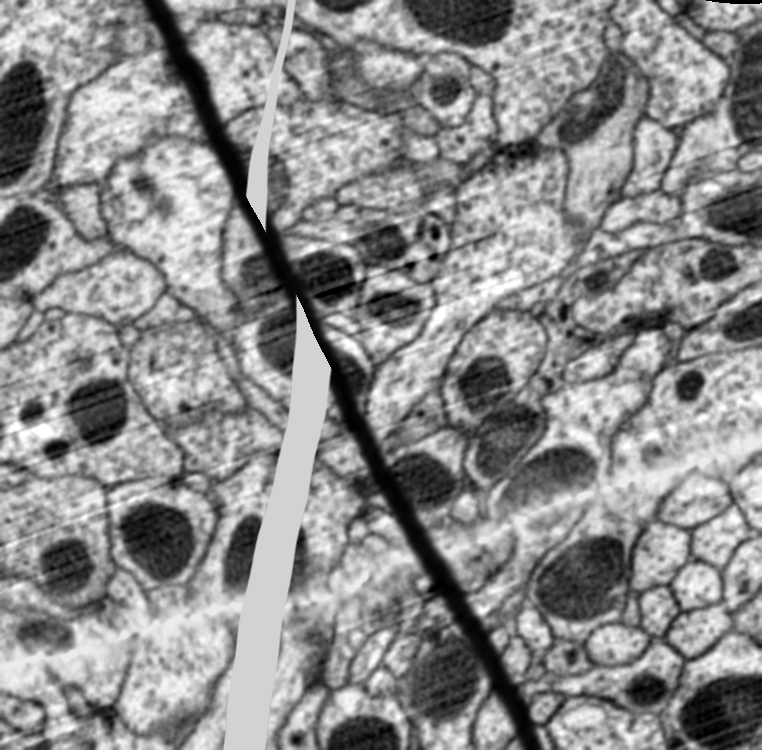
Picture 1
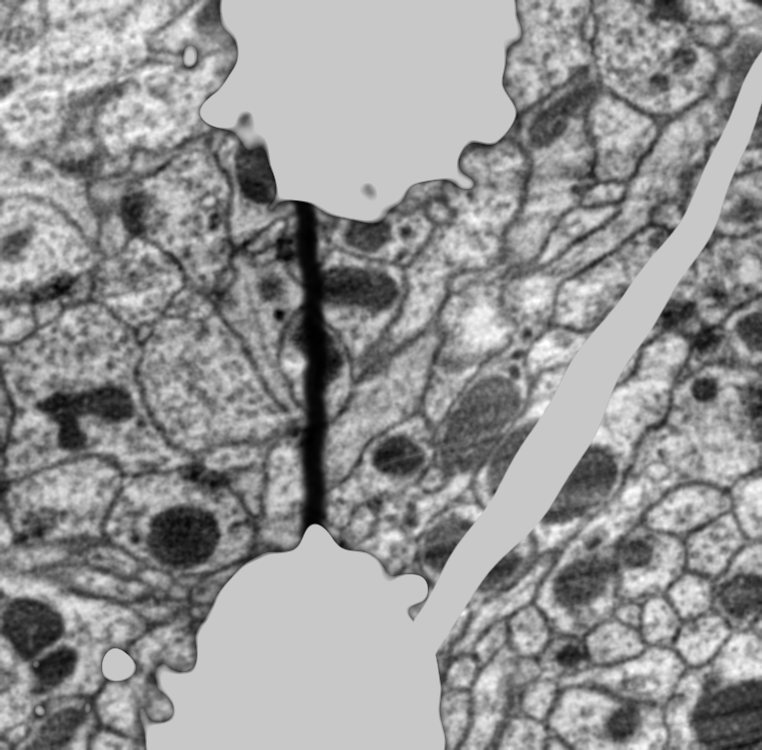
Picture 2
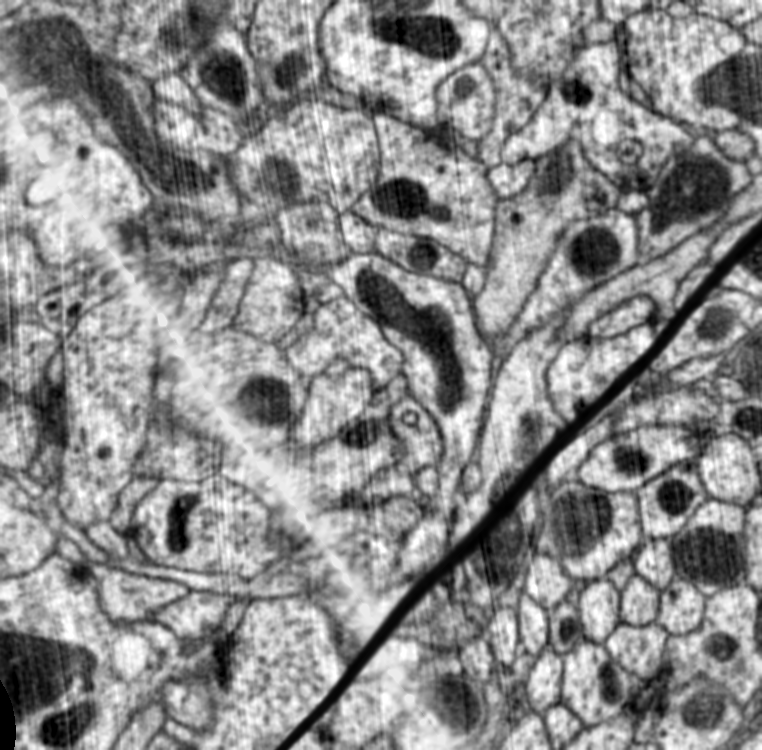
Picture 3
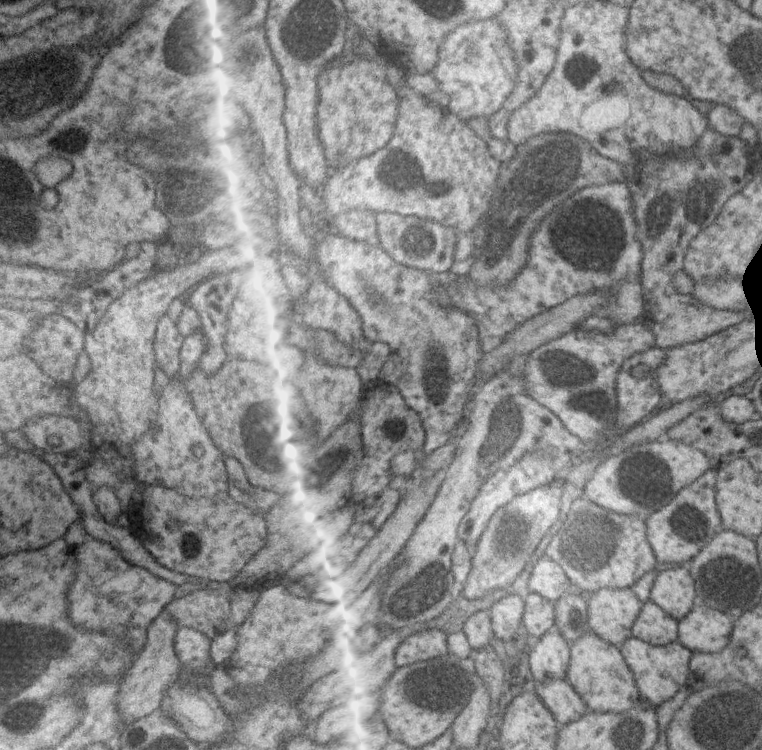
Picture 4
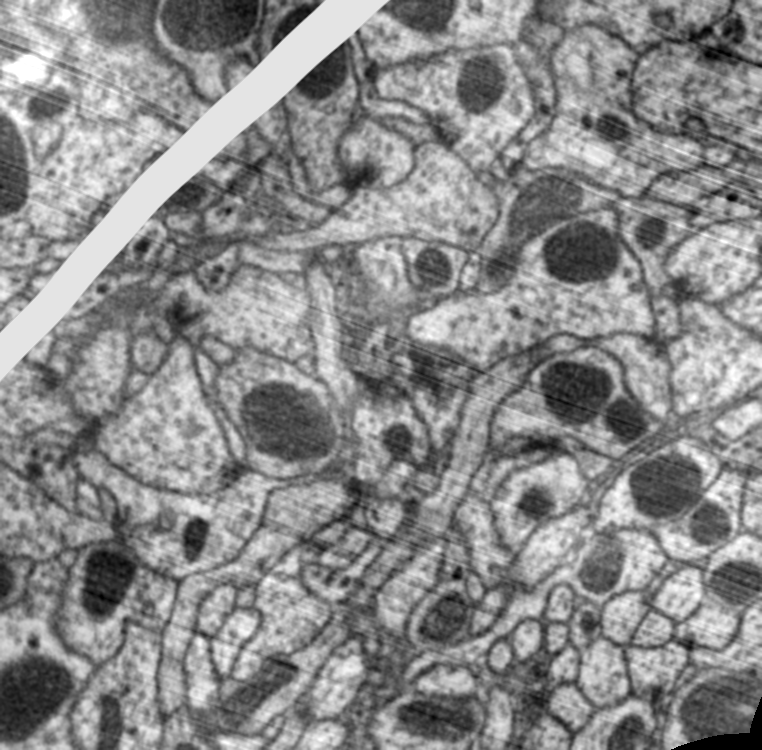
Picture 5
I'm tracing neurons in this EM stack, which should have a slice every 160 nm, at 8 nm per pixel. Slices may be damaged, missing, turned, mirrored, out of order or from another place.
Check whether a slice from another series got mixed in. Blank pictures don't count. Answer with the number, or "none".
none

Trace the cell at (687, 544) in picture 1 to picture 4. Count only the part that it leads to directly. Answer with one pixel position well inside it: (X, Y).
(602, 548)

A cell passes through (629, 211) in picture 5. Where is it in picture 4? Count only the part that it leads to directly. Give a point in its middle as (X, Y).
(670, 212)

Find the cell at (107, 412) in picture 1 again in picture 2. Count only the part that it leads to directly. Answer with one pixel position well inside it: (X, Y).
(76, 396)

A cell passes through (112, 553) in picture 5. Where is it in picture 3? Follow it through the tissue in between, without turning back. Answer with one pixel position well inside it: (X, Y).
(125, 598)

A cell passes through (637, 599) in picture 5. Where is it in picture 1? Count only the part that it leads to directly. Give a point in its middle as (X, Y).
(617, 644)

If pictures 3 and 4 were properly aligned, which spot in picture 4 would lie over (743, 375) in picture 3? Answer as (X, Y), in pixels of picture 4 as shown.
(761, 395)

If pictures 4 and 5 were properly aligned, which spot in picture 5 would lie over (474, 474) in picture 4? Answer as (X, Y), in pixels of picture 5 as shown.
(484, 505)

